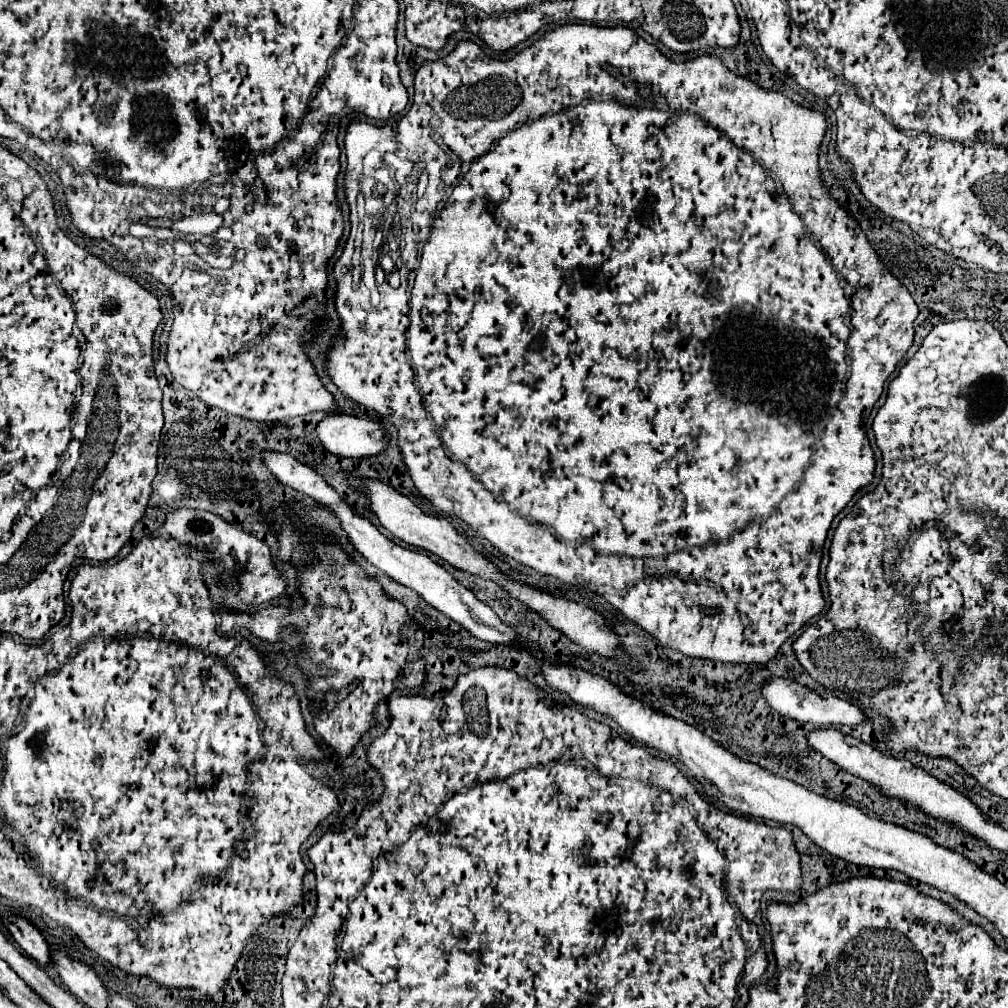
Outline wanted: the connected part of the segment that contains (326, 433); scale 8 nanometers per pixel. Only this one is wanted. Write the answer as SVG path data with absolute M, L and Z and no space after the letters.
M331 414L317 424L321 444L339 456L365 458L383 450L383 426L377 420L365 420L349 414Z

